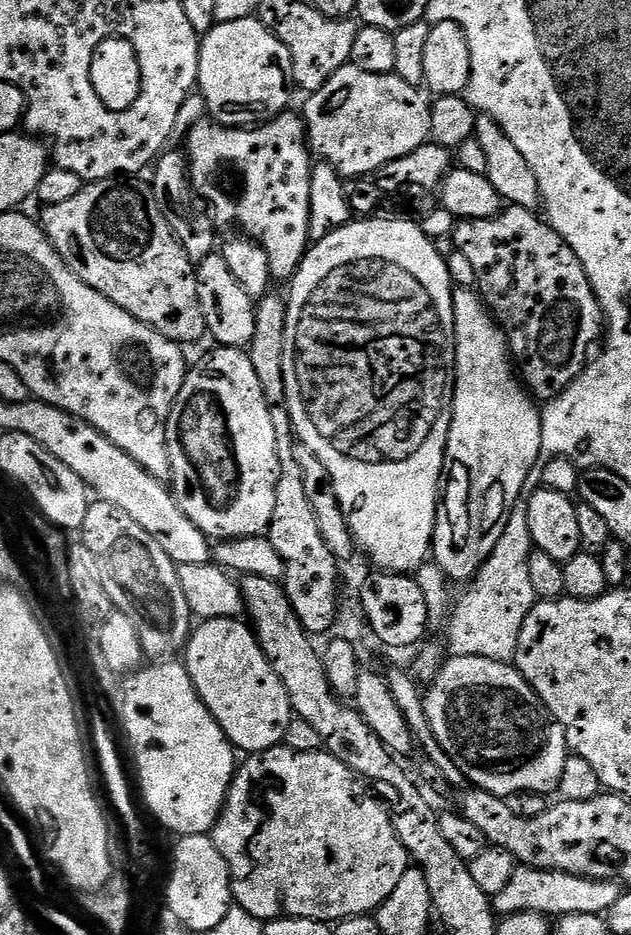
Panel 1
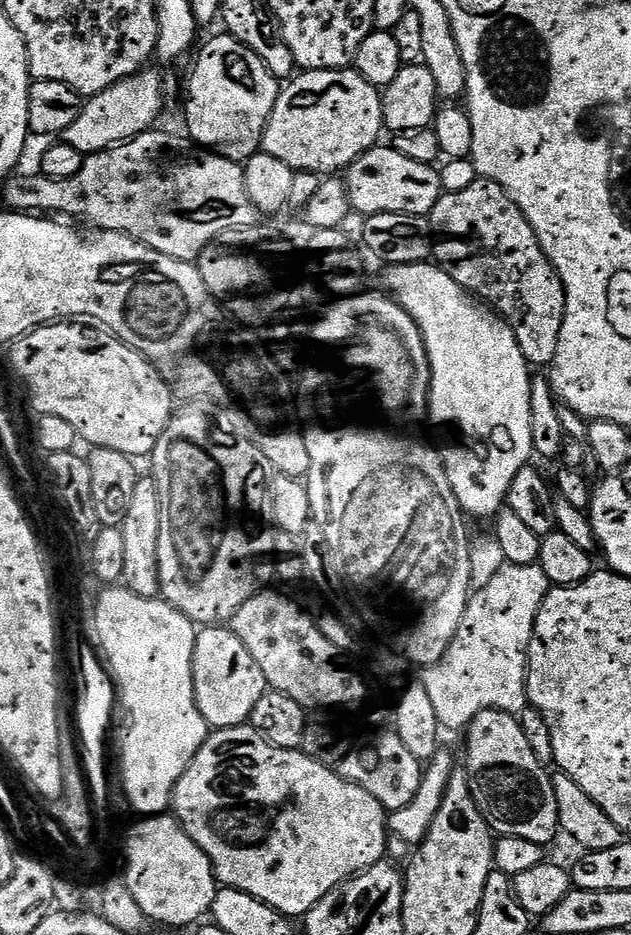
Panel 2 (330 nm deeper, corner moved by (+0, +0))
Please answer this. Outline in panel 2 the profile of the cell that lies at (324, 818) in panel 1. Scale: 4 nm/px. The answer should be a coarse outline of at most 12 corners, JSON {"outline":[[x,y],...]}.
{"outline":[[247,723],[170,808],[223,887],[289,918],[390,841],[374,794]]}

